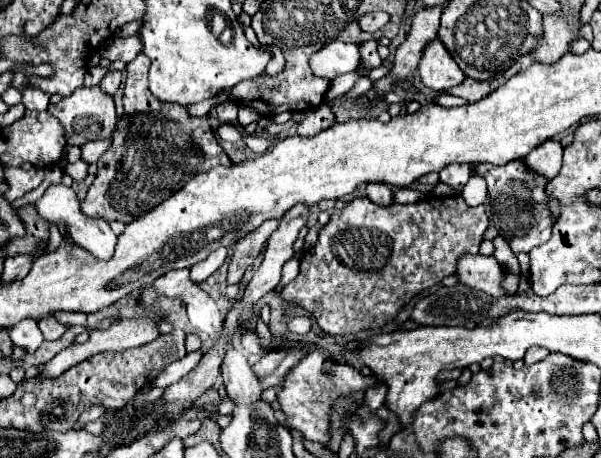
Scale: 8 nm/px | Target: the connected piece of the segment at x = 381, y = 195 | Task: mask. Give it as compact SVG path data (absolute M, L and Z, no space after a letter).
M370 183L370 185L366 187L366 197L368 197L372 203L380 205L380 207L388 207L388 205L394 203L394 195L392 195L390 187L388 187L388 185L382 185L382 183Z

